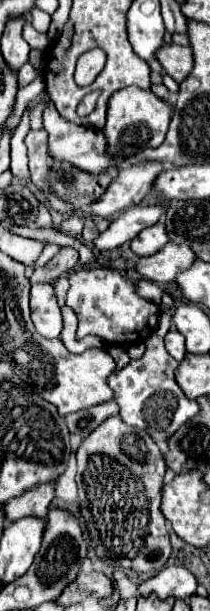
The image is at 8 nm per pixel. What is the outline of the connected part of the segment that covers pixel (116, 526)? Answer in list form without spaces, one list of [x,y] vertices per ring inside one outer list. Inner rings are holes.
[[[118,415],[108,417],[98,429],[94,429],[94,433],[90,433],[82,441],[76,459],[78,459],[78,473],[76,473],[78,507],[84,517],[86,533],[94,547],[96,557],[114,567],[156,575],[170,559],[172,547],[170,547],[166,519],[162,517],[160,511],[160,489],[162,489],[166,465],[162,461],[162,453],[154,443],[154,439],[146,431],[128,427]]]

